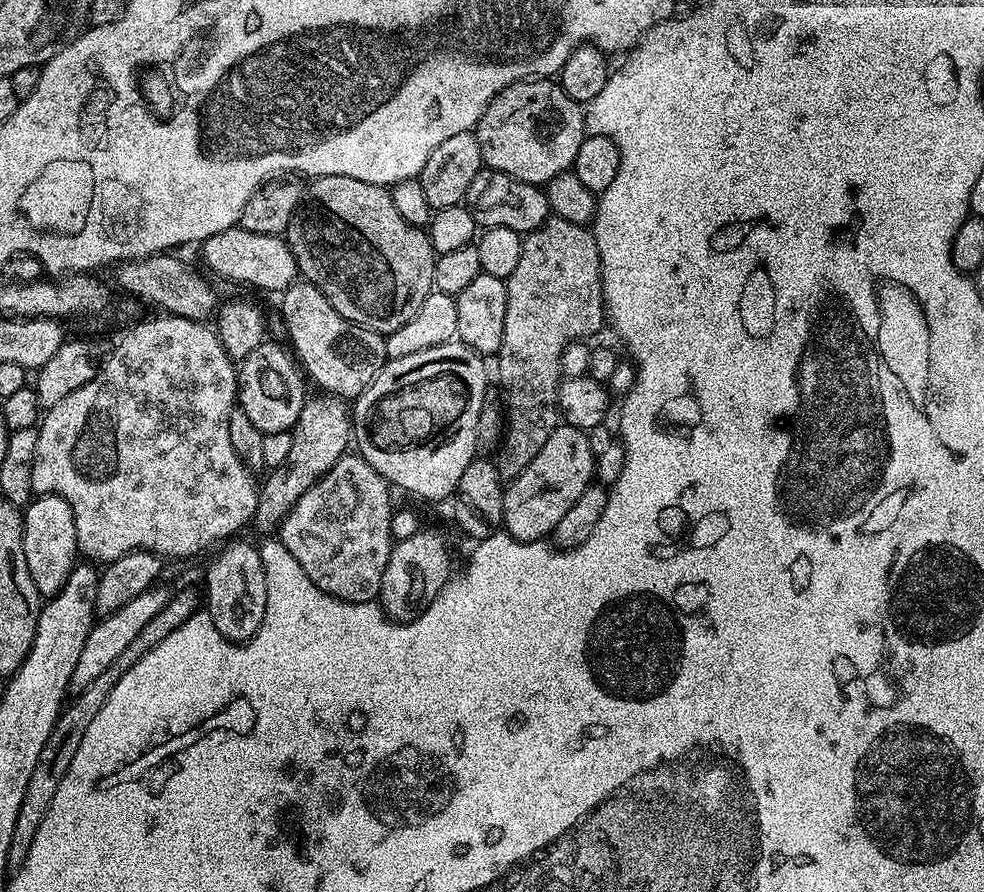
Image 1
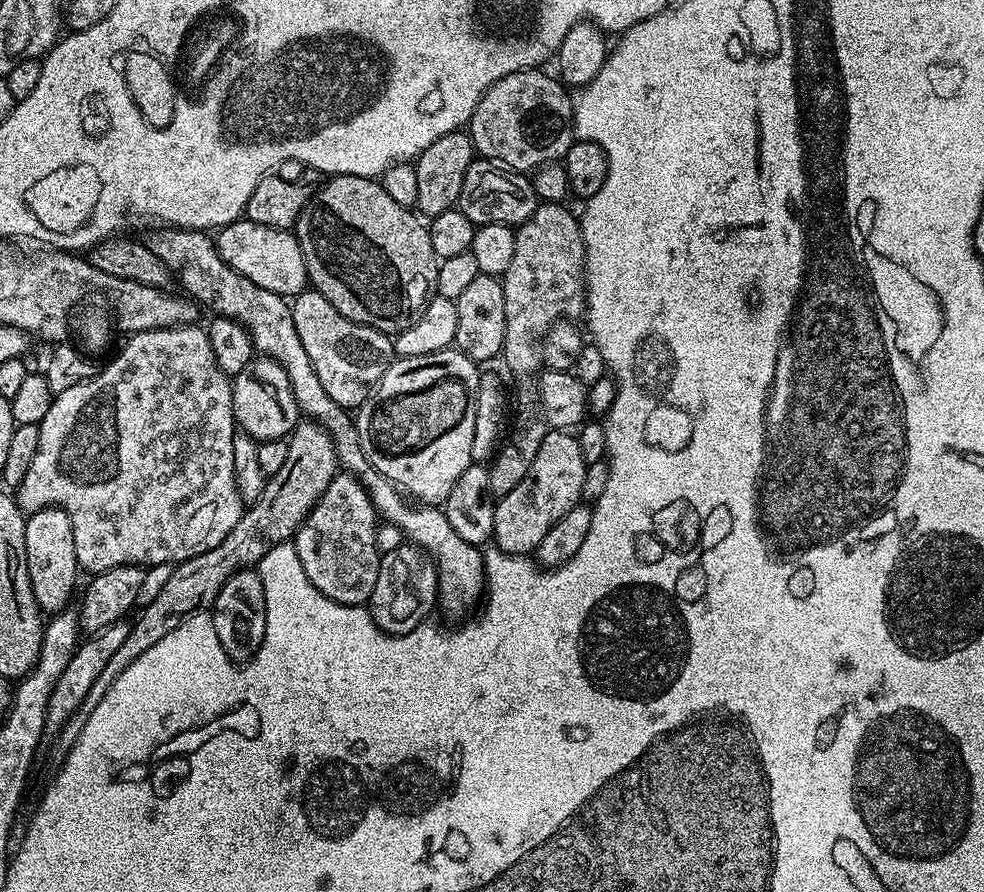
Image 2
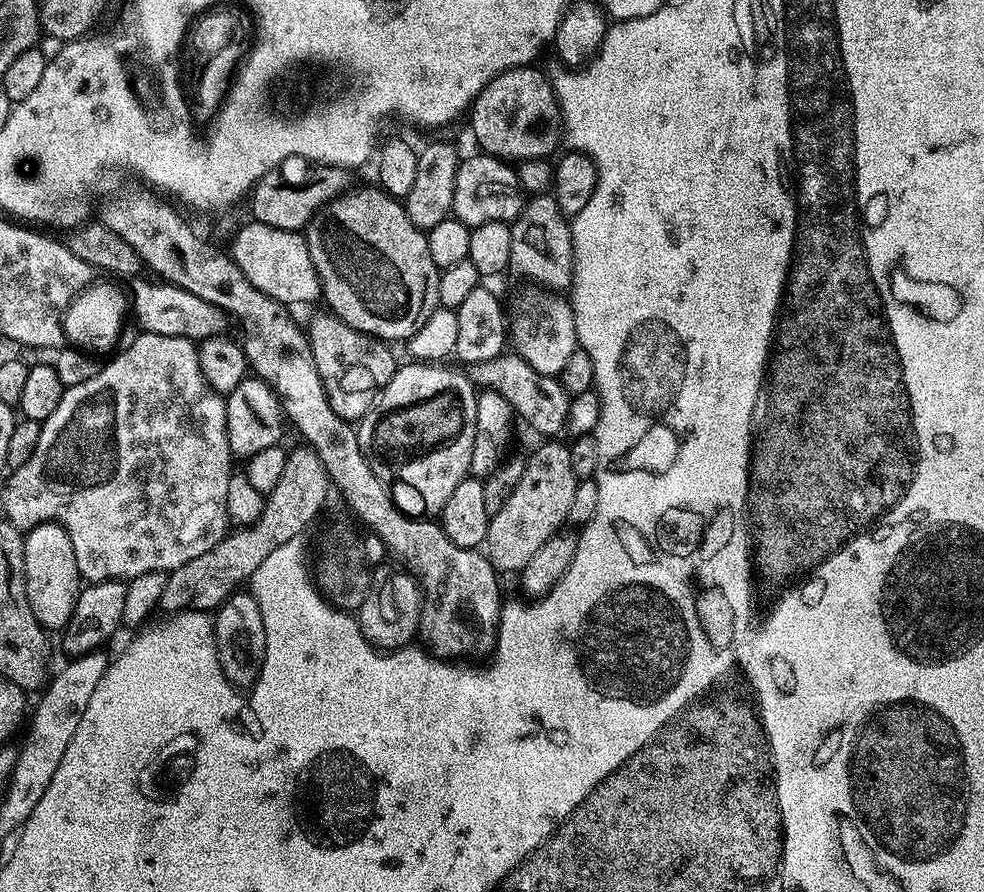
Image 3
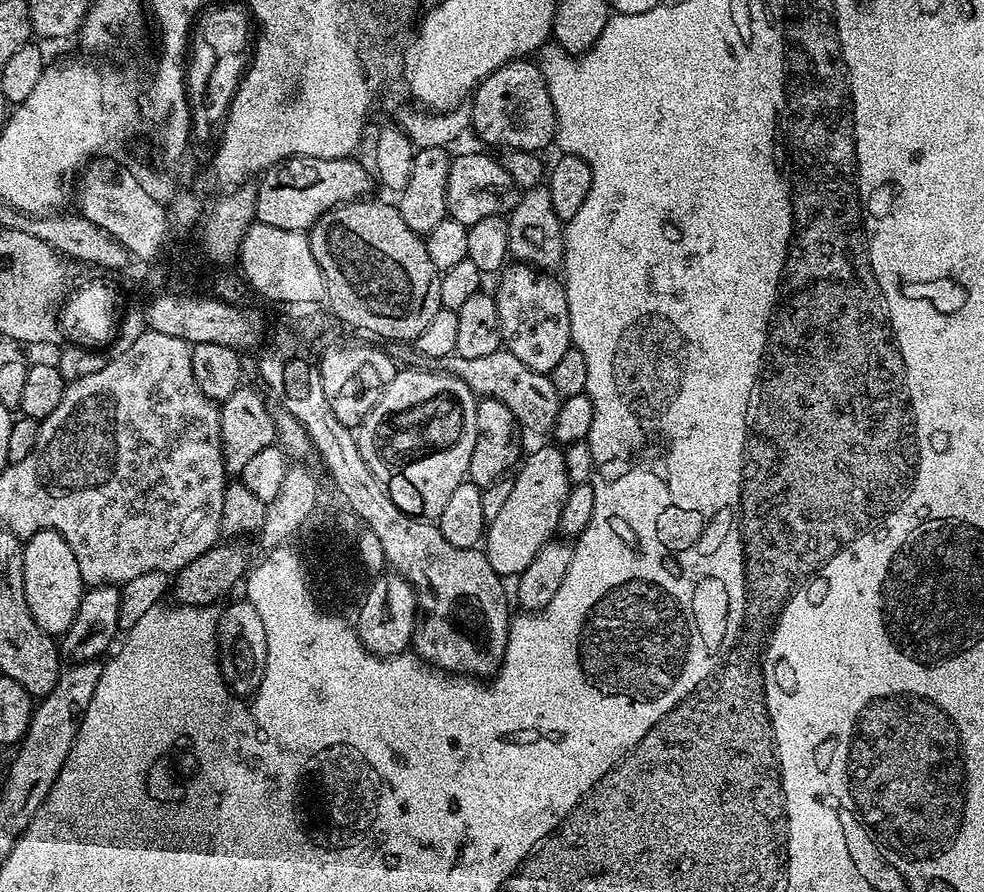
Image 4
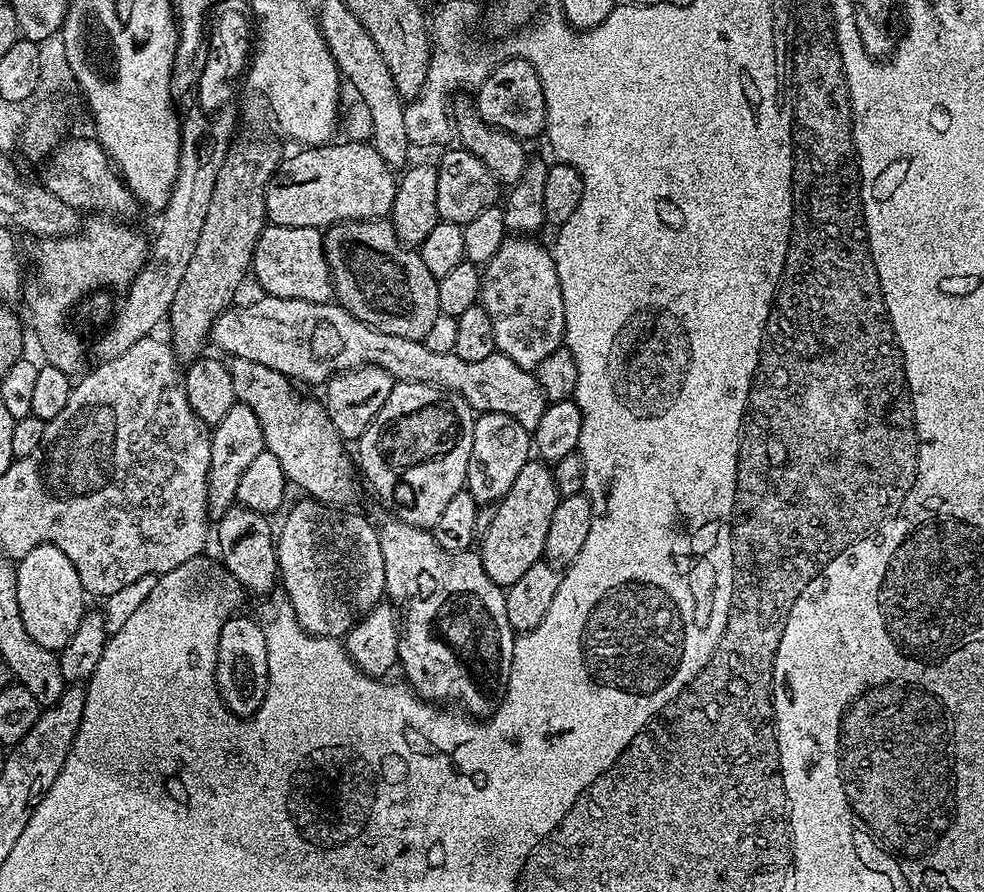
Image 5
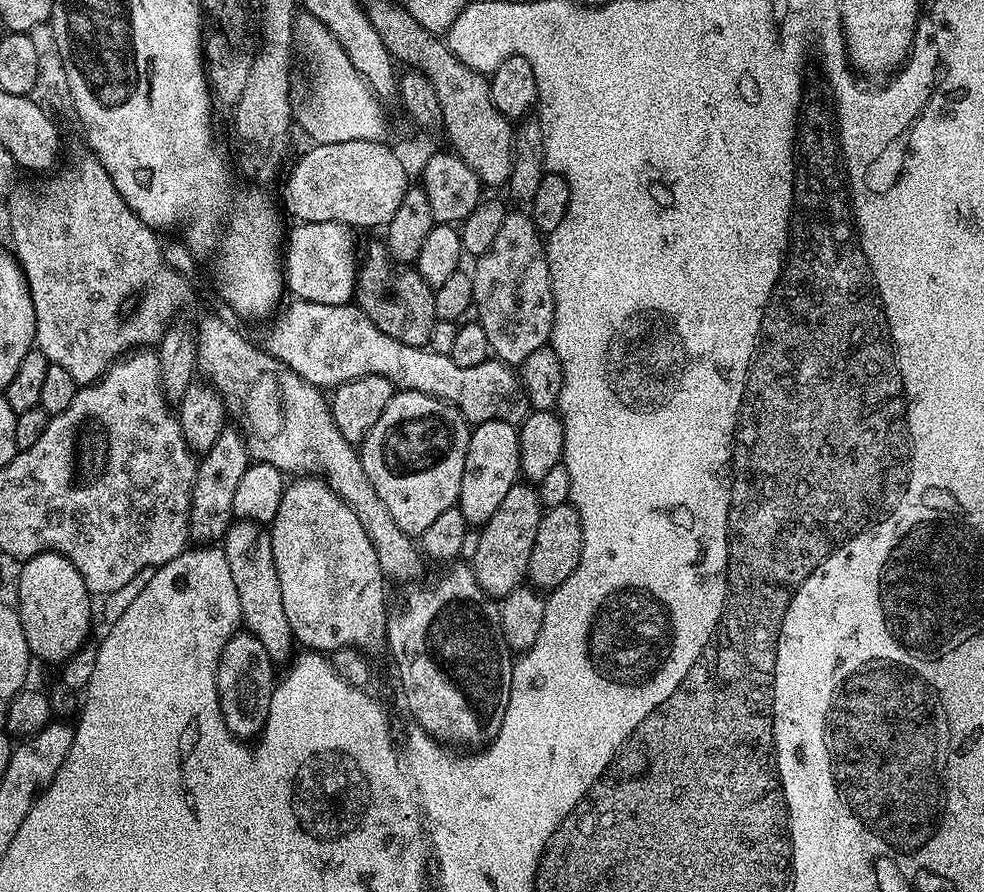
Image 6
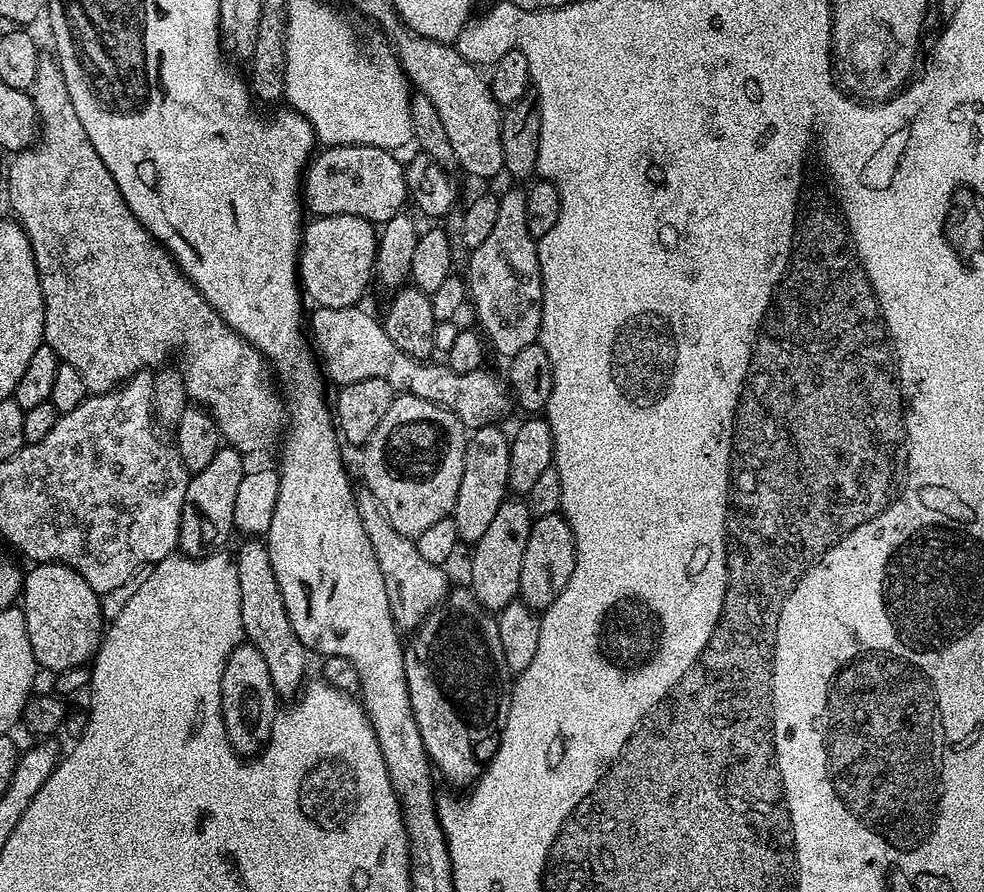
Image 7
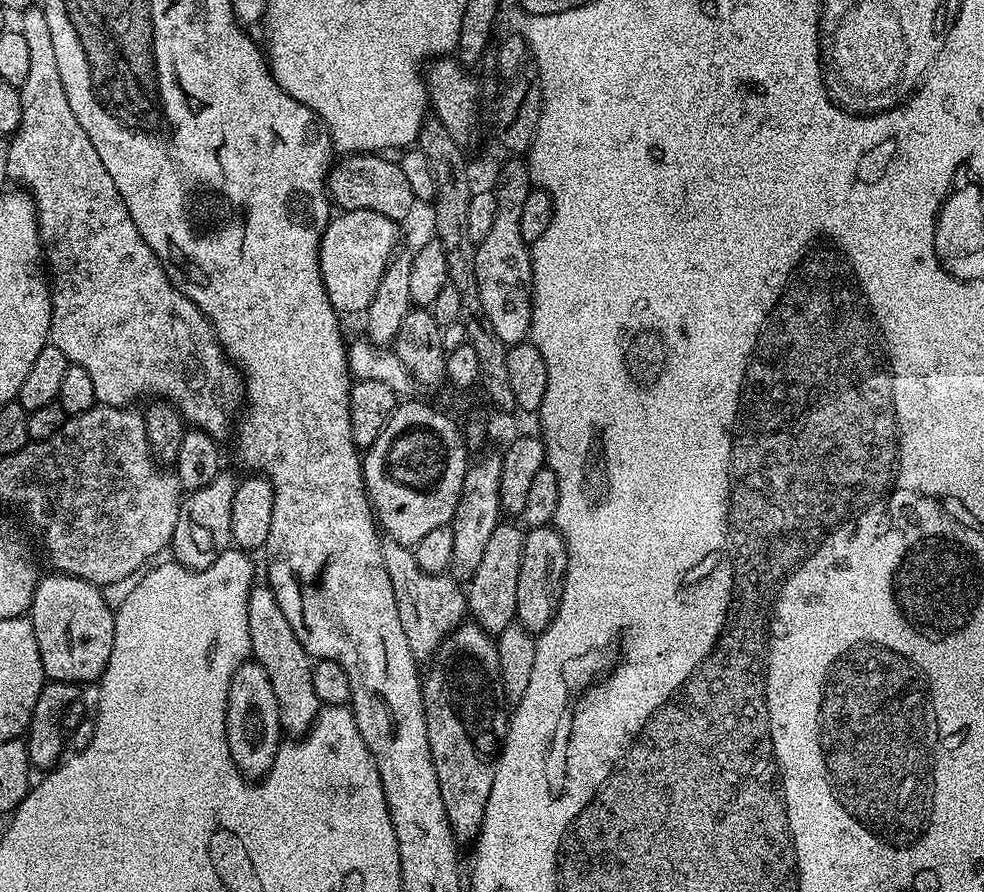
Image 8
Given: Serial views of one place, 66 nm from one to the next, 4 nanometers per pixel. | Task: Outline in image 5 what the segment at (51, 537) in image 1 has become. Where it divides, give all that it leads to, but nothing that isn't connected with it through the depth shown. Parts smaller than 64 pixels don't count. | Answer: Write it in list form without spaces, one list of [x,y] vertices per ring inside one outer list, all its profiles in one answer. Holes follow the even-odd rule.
[[[56,544],[34,546],[34,550],[16,564],[16,589],[26,634],[30,634],[38,646],[46,646],[46,650],[59,653],[76,637],[86,611],[86,593],[82,578],[78,578],[78,570],[74,570],[74,562],[70,562]]]

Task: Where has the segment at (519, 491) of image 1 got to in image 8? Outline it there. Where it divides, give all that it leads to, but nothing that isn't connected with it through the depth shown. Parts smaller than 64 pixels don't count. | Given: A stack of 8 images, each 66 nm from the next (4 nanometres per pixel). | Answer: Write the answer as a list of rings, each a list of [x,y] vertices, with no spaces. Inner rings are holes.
[[[506,522],[498,524],[490,537],[490,542],[487,543],[486,550],[483,551],[482,562],[466,584],[471,619],[493,638],[499,636],[502,630],[509,628],[516,620],[518,574],[526,551],[526,532],[519,523],[517,524]]]

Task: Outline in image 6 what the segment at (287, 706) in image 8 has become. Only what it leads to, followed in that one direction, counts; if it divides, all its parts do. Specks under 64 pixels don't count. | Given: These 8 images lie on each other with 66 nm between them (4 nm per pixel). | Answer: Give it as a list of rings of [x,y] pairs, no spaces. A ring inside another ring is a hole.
[[[236,520],[224,535],[222,549],[226,562],[230,562],[230,575],[234,578],[234,586],[238,586],[243,627],[251,636],[258,638],[258,642],[262,642],[266,654],[270,654],[273,665],[287,665],[294,656],[294,641],[290,622],[286,622],[286,610],[282,610],[282,586],[278,586],[271,531],[263,524]]]

